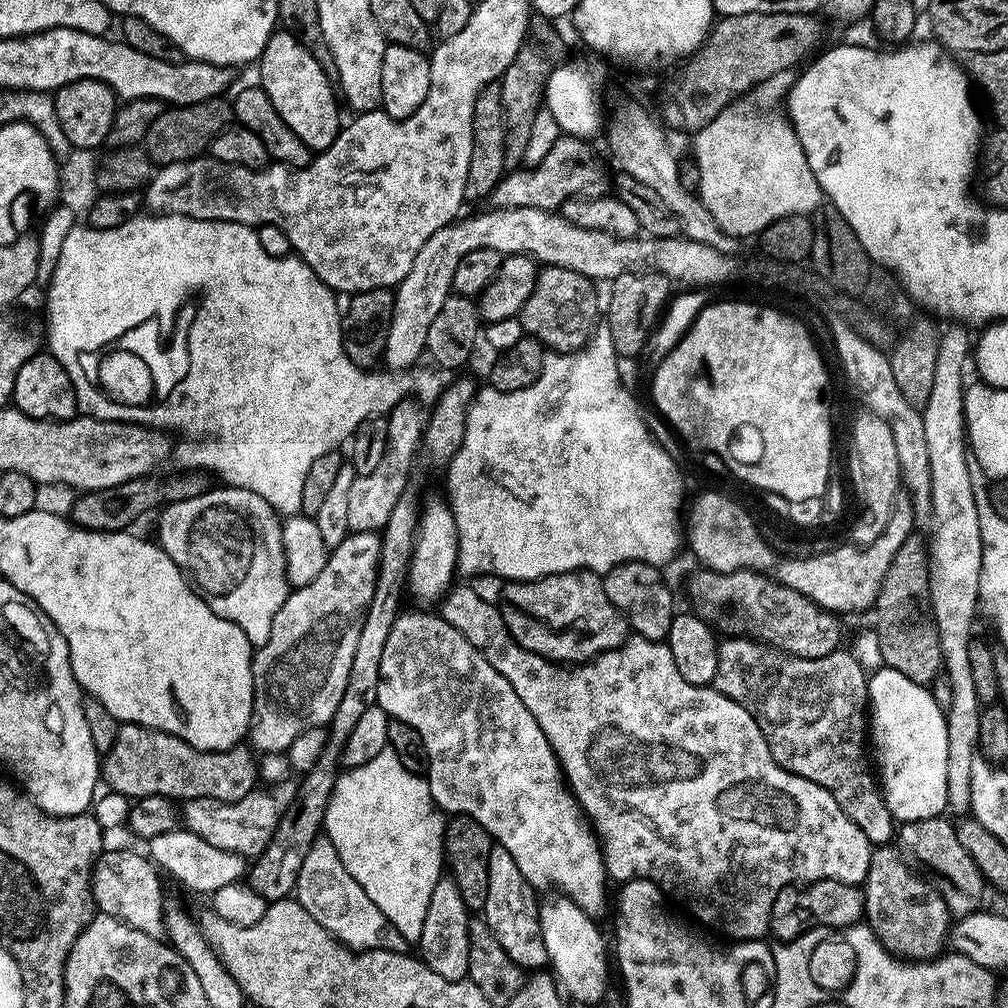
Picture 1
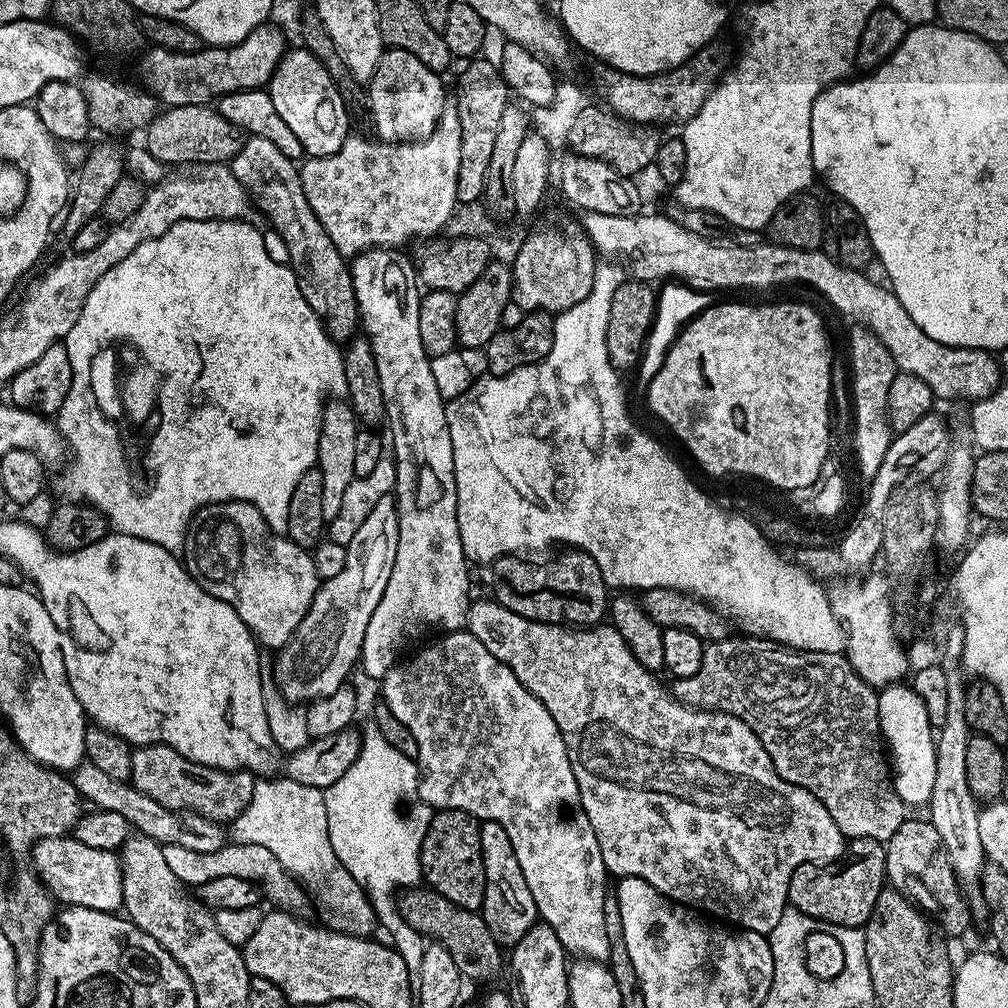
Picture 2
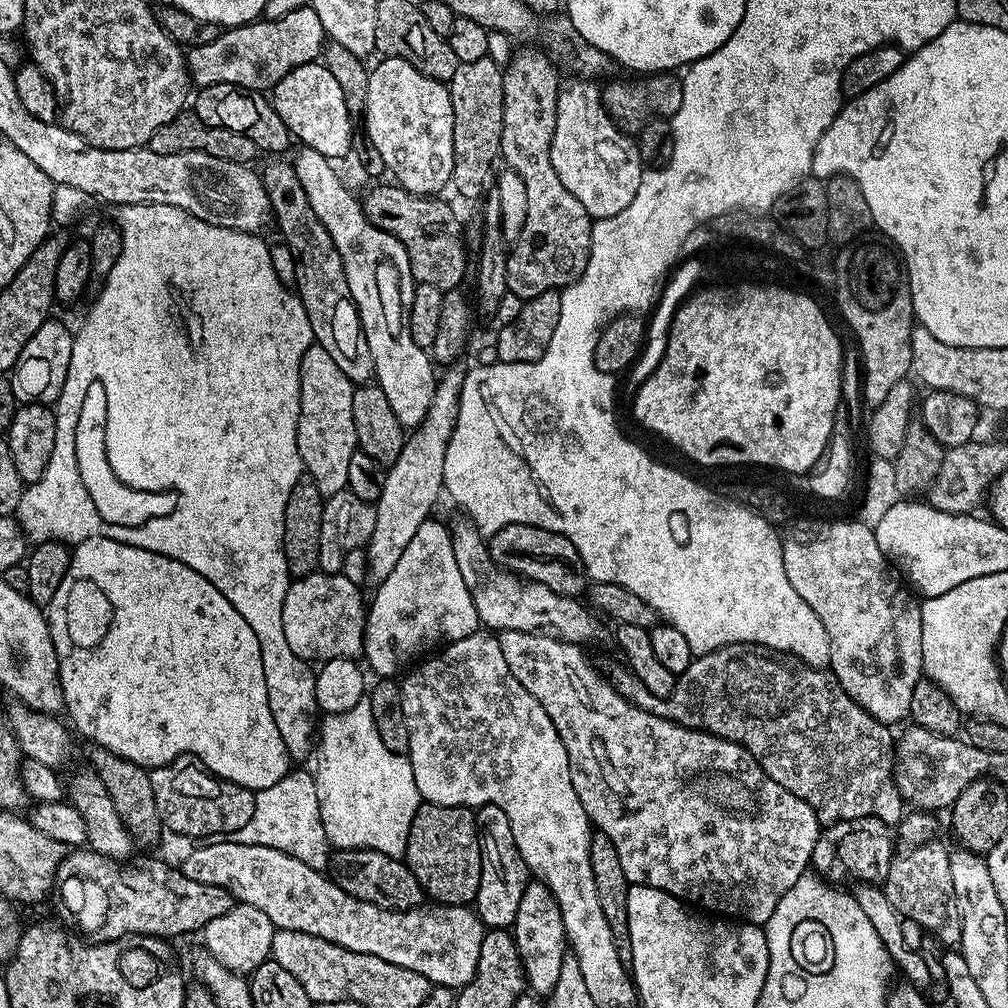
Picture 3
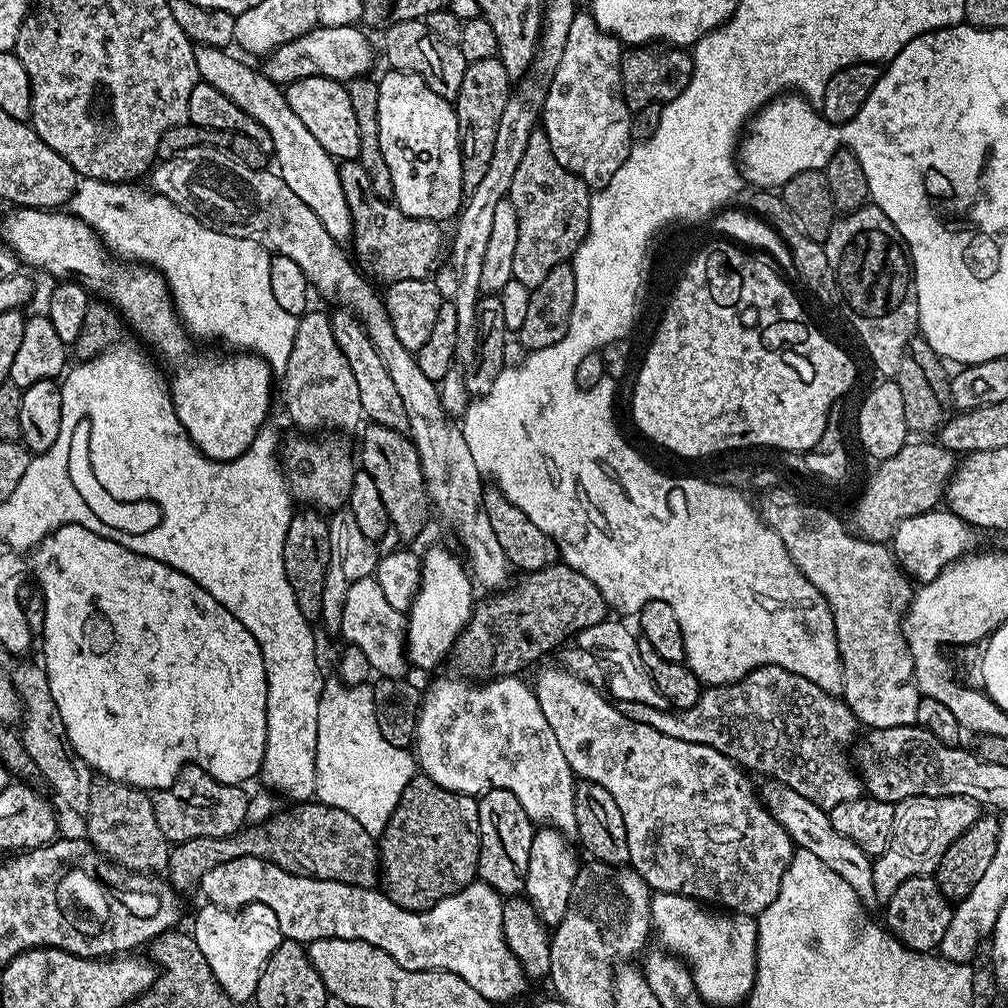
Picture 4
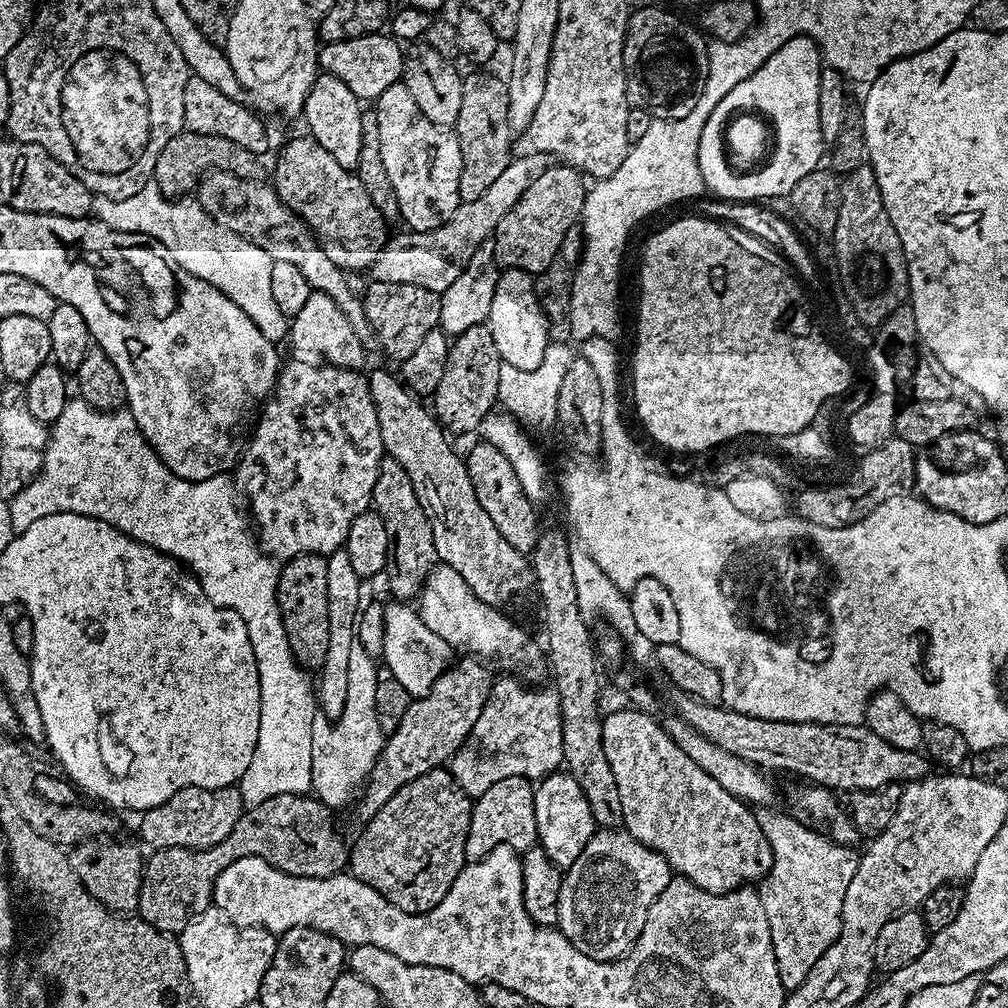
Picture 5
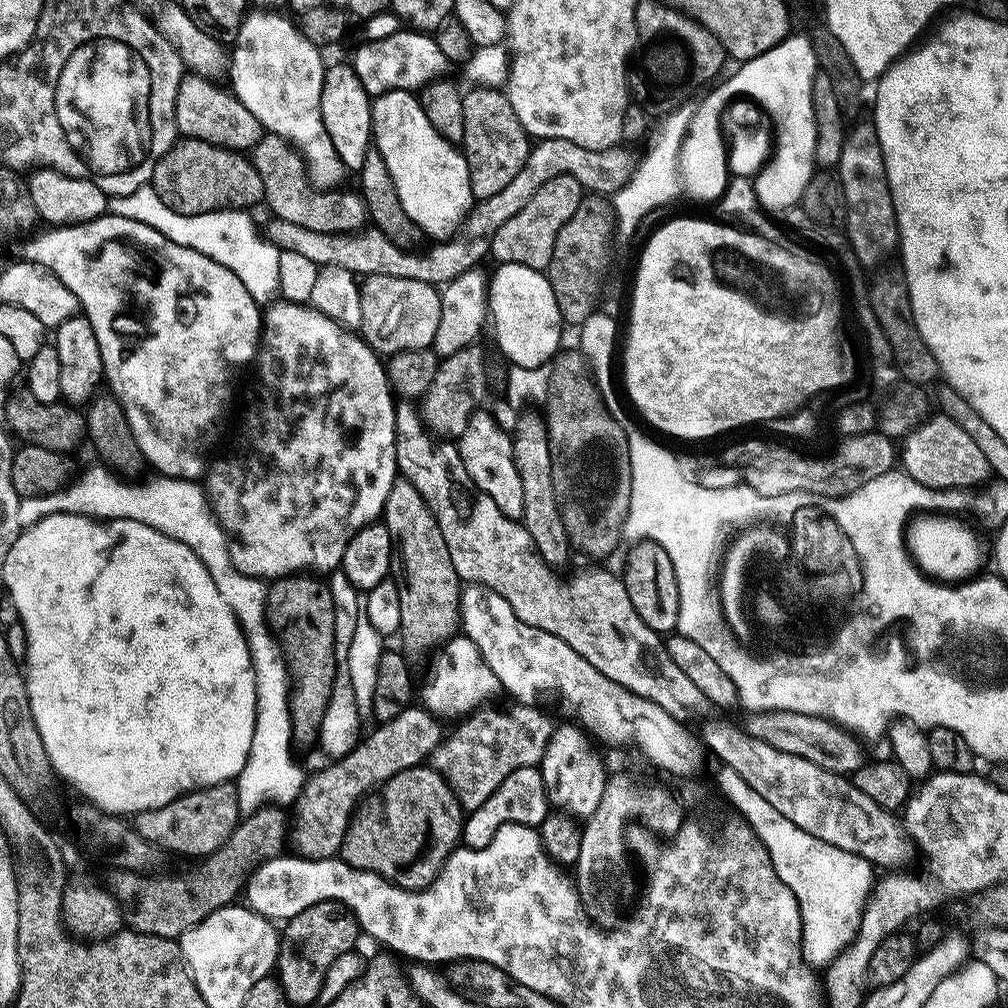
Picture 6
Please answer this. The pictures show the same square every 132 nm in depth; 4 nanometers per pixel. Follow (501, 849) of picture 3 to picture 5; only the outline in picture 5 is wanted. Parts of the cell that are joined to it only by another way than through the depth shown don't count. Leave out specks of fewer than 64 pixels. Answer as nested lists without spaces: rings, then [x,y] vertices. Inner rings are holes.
[[[511,776],[503,778],[502,781],[494,783],[486,793],[474,800],[472,806],[472,817],[470,818],[470,830],[466,838],[465,861],[481,860],[490,850],[494,850],[500,844],[509,844],[517,850],[527,850],[537,843],[536,815],[534,814],[534,791],[533,781],[527,780],[525,776]]]

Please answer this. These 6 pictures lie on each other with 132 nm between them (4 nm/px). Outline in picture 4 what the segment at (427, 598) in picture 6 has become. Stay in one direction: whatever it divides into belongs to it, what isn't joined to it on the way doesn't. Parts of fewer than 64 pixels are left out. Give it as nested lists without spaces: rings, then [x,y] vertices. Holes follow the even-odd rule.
[[[369,423],[363,429],[364,437],[358,448],[358,464],[363,472],[374,478],[378,494],[386,505],[389,525],[404,540],[412,540],[424,528],[428,520],[430,497],[424,478],[420,455],[411,439],[403,431],[381,424]],[[368,427],[368,429],[366,429]]]

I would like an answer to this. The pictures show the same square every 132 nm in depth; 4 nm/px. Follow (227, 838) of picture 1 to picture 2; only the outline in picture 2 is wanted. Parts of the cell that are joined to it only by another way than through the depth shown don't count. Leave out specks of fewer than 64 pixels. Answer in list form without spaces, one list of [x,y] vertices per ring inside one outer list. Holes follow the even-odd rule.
[[[81,762],[70,776],[72,785],[85,801],[92,803],[96,810],[114,810],[114,814],[122,814],[126,822],[139,835],[148,836],[161,846],[186,846],[186,850],[198,850],[199,852],[213,852],[224,847],[226,832],[221,825],[215,824],[210,818],[202,818],[197,812],[179,812],[162,806],[162,802],[154,802],[150,794],[142,794],[128,780],[110,778],[110,774],[102,774],[98,766],[90,762]]]

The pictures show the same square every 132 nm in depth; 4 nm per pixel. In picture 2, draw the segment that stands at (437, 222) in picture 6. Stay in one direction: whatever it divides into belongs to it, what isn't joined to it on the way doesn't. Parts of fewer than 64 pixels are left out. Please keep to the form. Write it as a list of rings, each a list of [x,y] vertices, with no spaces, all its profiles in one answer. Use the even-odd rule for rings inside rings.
[[[388,48],[381,56],[376,72],[366,84],[366,103],[370,113],[370,124],[376,127],[375,135],[381,140],[425,140],[436,128],[438,118],[446,103],[441,73],[430,70],[414,54],[401,48]]]

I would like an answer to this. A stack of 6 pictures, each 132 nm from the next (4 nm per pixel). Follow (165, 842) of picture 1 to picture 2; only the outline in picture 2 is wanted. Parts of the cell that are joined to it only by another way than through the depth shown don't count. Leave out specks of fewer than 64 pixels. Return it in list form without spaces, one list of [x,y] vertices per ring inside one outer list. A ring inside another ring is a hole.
[[[235,842],[225,843],[224,847],[213,852],[199,852],[198,850],[186,850],[186,846],[163,845],[162,854],[170,865],[170,870],[180,879],[181,885],[199,886],[210,882],[214,878],[246,878],[262,889],[263,895],[273,900],[275,907],[287,910],[293,914],[299,913],[304,904],[306,893],[299,880],[295,880],[278,858],[266,850],[261,844],[237,844]]]

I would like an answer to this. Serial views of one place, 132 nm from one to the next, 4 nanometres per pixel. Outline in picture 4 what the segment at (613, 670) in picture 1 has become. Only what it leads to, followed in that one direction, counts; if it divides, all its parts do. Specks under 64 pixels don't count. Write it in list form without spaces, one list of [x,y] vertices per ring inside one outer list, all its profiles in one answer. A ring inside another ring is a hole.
[[[561,666],[542,669],[536,676],[534,691],[538,698],[538,706],[542,706],[542,714],[546,714],[546,722],[550,722],[550,730],[554,730],[554,738],[558,738],[558,746],[562,746],[562,754],[566,754],[566,762],[572,767],[573,773],[581,781],[597,783],[598,786],[605,787],[617,802],[626,826],[626,839],[629,843],[628,864],[641,874],[653,893],[669,892],[679,896],[688,896],[705,905],[719,906],[721,909],[740,912],[743,916],[753,918],[759,917],[760,912],[766,910],[766,906],[770,906],[770,902],[774,902],[774,898],[778,898],[780,883],[792,861],[794,845],[792,839],[786,834],[786,830],[764,807],[764,801],[760,799],[757,789],[755,787],[752,789],[751,782],[744,777],[747,776],[745,769],[710,746],[682,742],[678,738],[670,738],[650,726],[631,721],[619,707],[615,708],[614,705],[607,704],[596,693],[598,691],[593,685],[588,684],[585,680],[580,680],[579,677]],[[680,776],[684,776],[684,792],[680,792]]]

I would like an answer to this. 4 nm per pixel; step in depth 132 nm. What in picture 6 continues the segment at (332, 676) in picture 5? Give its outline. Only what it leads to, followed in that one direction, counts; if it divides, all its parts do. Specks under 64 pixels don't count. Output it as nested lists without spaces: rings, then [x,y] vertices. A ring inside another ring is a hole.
[[[336,570],[331,573],[330,591],[332,594],[332,606],[334,608],[334,646],[336,647],[336,677],[334,678],[334,690],[328,703],[328,715],[326,717],[327,727],[332,727],[332,733],[328,740],[332,743],[332,748],[337,754],[344,754],[357,743],[356,727],[360,724],[362,709],[356,703],[354,694],[354,684],[350,676],[350,642],[354,639],[354,626],[358,626],[358,614],[362,610],[362,600],[358,595],[358,590],[353,587],[346,578],[342,570]]]

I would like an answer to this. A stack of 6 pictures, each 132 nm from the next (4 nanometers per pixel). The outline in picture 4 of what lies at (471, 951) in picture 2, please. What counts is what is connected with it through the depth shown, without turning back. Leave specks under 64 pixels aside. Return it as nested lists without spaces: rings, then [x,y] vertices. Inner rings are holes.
[[[304,802],[293,808],[296,808],[293,812],[281,811],[271,817],[266,824],[268,832],[241,830],[234,836],[179,841],[168,853],[167,882],[177,893],[195,893],[202,878],[210,874],[214,866],[222,866],[222,862],[230,862],[239,856],[259,856],[295,876],[355,884],[358,888],[377,887],[381,879],[377,837],[370,835],[355,818],[350,818],[346,810],[319,802]]]

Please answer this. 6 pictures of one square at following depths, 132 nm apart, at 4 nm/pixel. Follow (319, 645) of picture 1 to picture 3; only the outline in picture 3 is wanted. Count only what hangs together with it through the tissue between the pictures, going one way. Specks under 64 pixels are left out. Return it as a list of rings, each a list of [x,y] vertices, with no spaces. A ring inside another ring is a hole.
[[[460,366],[447,369],[445,376],[439,377],[436,393],[426,414],[424,423],[405,439],[402,454],[384,474],[382,494],[374,501],[376,521],[374,534],[368,539],[367,561],[373,577],[383,578],[398,566],[402,550],[410,543],[410,538],[418,534],[418,526],[433,515],[432,507],[436,504],[444,486],[444,459],[449,444],[453,443],[452,431],[456,428],[456,419],[462,416],[462,393],[466,388],[466,372]]]

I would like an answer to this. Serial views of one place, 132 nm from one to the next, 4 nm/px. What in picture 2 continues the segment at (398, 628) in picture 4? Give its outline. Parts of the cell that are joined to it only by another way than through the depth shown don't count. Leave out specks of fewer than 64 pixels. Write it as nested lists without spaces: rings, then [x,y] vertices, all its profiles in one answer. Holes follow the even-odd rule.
[[[231,500],[221,504],[207,504],[192,515],[188,523],[188,533],[182,549],[182,563],[185,568],[194,569],[198,583],[214,598],[234,606],[238,618],[255,636],[257,645],[265,649],[279,650],[292,637],[292,631],[308,613],[310,602],[319,590],[322,579],[316,572],[313,553],[298,546],[287,535],[274,532],[253,504],[241,500]]]

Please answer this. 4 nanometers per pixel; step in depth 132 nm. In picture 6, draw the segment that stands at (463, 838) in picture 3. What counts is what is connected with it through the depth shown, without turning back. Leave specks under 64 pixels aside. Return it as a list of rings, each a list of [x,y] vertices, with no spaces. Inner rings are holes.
[[[419,766],[400,772],[400,780],[388,779],[379,789],[380,796],[369,795],[352,813],[345,837],[338,853],[339,859],[358,871],[391,874],[416,855],[425,851],[428,843],[428,820],[432,820],[432,832],[448,840],[448,794],[451,789],[444,777],[430,766]]]

